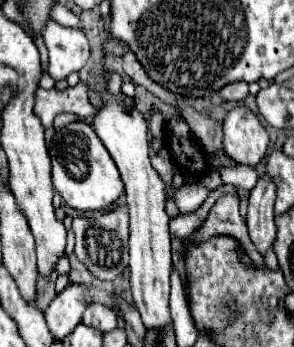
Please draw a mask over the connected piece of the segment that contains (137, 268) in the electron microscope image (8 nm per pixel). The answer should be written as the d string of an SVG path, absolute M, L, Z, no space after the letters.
M108 73L94 75L92 91L100 97L102 105L94 117L94 131L112 155L128 197L130 209L130 289L134 305L142 317L142 323L148 331L162 331L172 325L168 297L170 297L170 231L168 221L170 217L164 211L166 203L166 185L160 175L150 165L148 157L148 123L146 117L136 109L126 109L120 99L116 99L108 91Z

